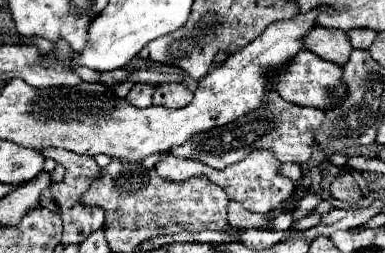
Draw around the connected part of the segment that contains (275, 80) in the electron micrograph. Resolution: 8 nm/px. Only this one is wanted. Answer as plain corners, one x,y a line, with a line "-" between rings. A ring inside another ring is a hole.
301,50
291,60
291,64
285,66
285,70
277,70
271,74
271,88
275,92
279,92
279,96
283,96
287,102
327,110
327,108
333,108
335,104
339,104
347,94
341,74
343,74
343,70
339,64
327,62
309,50

